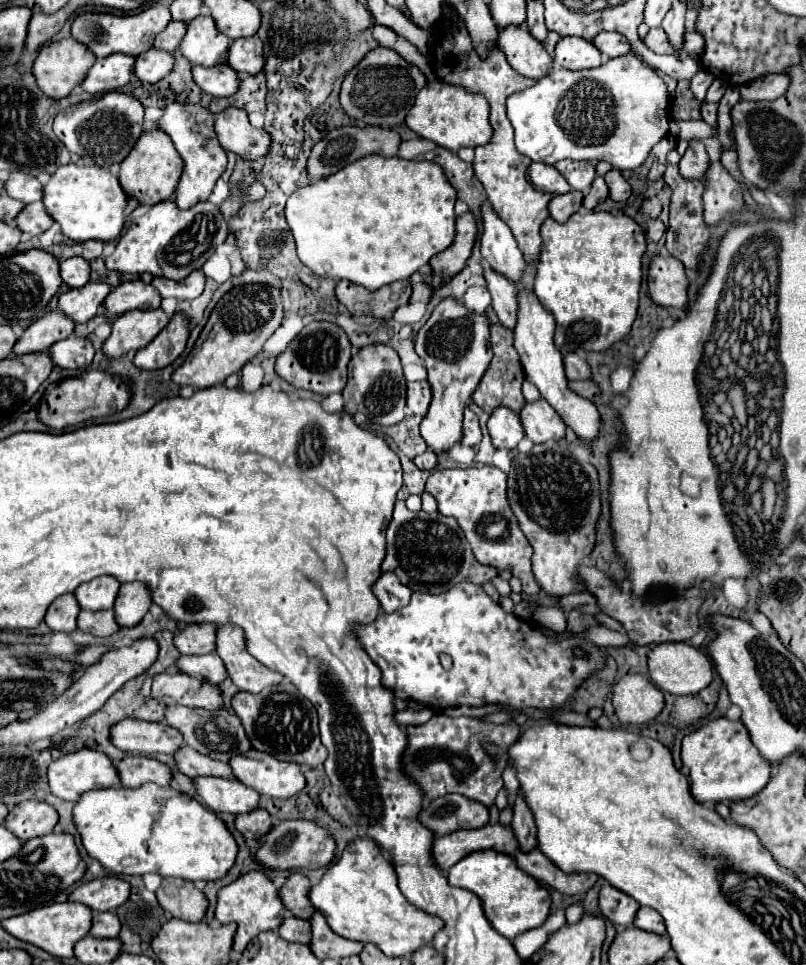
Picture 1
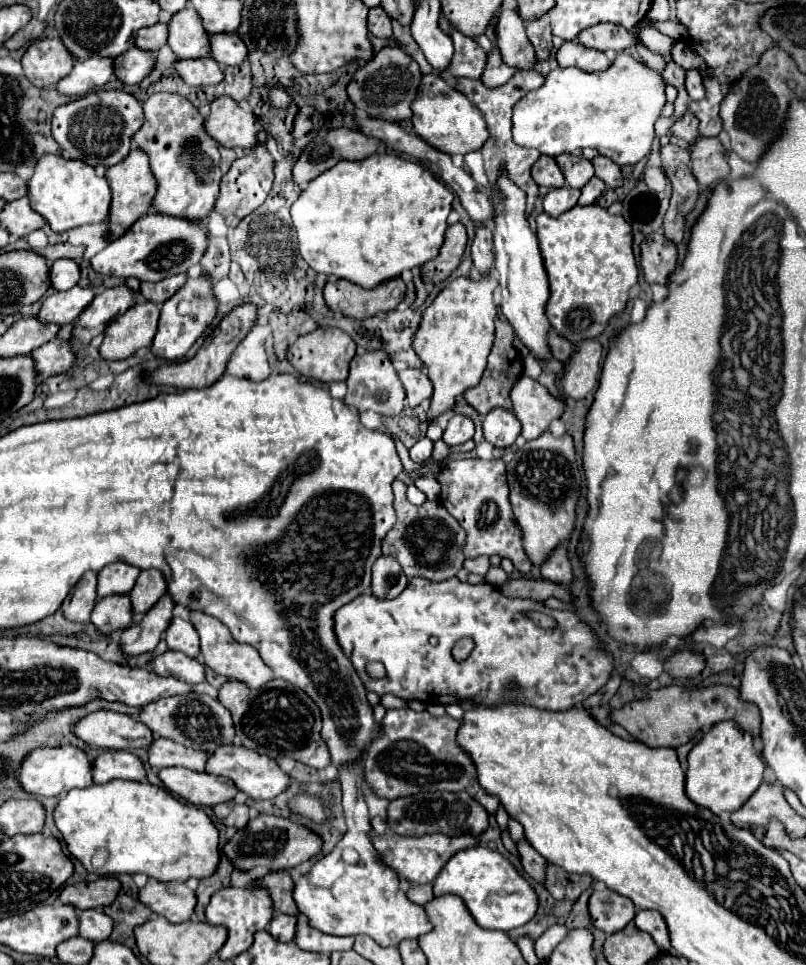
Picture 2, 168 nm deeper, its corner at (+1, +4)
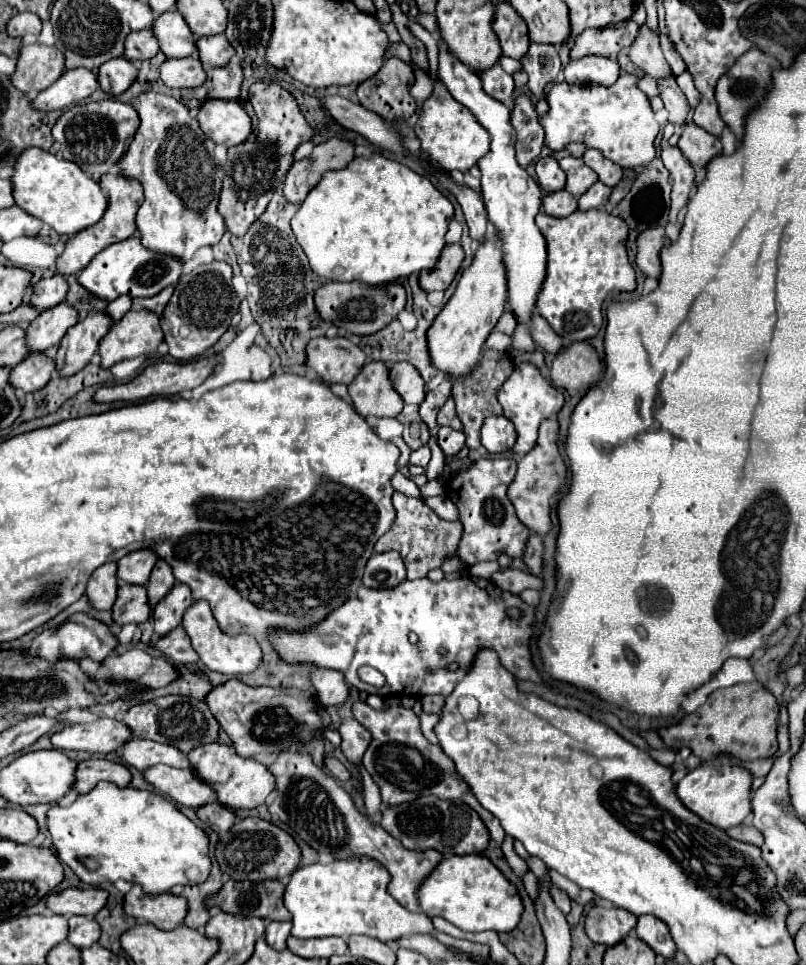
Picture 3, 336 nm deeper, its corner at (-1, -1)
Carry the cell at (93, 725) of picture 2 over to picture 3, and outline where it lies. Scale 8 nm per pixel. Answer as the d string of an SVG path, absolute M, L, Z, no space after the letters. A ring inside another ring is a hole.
M99 717L93 723L67 725L63 731L51 737L51 743L63 751L89 751L89 753L113 753L131 739L129 727L109 717Z

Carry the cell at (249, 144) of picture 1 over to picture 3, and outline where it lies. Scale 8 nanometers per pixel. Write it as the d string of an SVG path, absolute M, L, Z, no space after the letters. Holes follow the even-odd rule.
M209 99L197 117L203 133L217 145L235 147L249 141L253 127L251 117L239 101Z

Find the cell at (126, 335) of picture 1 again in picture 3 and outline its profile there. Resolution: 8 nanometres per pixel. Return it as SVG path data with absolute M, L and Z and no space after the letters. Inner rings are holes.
M131 309L121 321L113 323L109 333L99 343L101 367L109 369L115 363L139 355L151 355L163 341L159 317L153 311Z

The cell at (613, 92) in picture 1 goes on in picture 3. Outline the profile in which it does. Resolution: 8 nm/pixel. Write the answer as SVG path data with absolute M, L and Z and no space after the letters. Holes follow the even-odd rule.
M621 73L613 87L601 87L595 83L555 83L545 95L549 111L539 115L539 123L545 131L545 147L551 153L565 151L569 143L583 143L601 151L609 161L619 167L647 165L655 157L653 141L659 133L659 123L653 117L649 97L637 87L639 77L633 73Z

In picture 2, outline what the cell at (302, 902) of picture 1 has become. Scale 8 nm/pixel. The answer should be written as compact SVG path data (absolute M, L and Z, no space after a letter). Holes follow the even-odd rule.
M267 872L265 876L257 878L251 882L249 888L265 888L273 900L273 910L289 914L289 916L297 916L299 910L295 910L295 902L291 902L291 886L293 880L287 872Z

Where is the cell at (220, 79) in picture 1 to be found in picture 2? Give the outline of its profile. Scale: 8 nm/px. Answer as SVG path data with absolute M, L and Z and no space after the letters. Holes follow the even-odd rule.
M211 56L177 60L175 70L179 78L189 86L217 86L219 80L223 80L223 70Z

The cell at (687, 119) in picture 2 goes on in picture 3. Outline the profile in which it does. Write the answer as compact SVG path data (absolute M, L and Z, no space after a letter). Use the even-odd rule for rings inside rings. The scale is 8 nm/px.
M665 79L665 81L657 81L659 89L661 89L661 99L665 103L665 109L669 111L669 123L675 127L683 127L685 123L689 123L689 115L691 115L691 107L687 103L687 97L683 95L683 91L677 87L675 79Z

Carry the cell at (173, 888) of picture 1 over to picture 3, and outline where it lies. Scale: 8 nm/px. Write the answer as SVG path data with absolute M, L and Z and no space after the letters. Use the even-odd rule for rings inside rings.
M133 885L133 889L125 895L125 911L137 919L145 919L157 925L159 929L175 929L183 923L189 905L181 895L145 895L141 887Z

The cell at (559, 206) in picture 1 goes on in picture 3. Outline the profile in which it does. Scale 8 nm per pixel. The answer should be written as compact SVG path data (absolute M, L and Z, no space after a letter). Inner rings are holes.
M555 191L543 199L543 211L551 217L567 217L577 211L577 199L569 191Z

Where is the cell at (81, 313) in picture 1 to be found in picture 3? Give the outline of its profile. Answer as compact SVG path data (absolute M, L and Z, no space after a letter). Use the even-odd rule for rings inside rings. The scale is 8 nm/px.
M59 303L47 311L43 311L37 319L27 327L27 345L31 351L47 351L63 339L69 327L73 327L79 319L79 313L69 303Z

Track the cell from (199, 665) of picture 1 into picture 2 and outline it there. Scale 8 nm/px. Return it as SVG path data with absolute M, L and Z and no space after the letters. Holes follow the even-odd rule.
M171 650L153 658L149 662L149 668L159 676L173 676L187 684L199 684L205 680L205 668L199 660L187 658L185 654L171 652Z

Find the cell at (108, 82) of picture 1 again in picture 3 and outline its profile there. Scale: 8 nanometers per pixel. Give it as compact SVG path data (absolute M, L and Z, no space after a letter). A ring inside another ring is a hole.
M77 67L65 71L59 81L55 81L51 87L41 91L33 99L33 107L39 111L59 111L59 109L69 109L77 105L77 101L87 99L99 89L97 83L97 73Z

